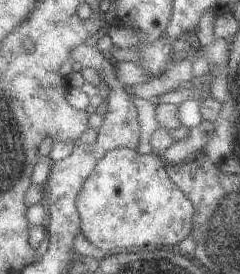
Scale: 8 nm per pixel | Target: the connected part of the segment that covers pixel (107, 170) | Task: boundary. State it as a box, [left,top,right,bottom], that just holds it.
[76,146,194,252]

